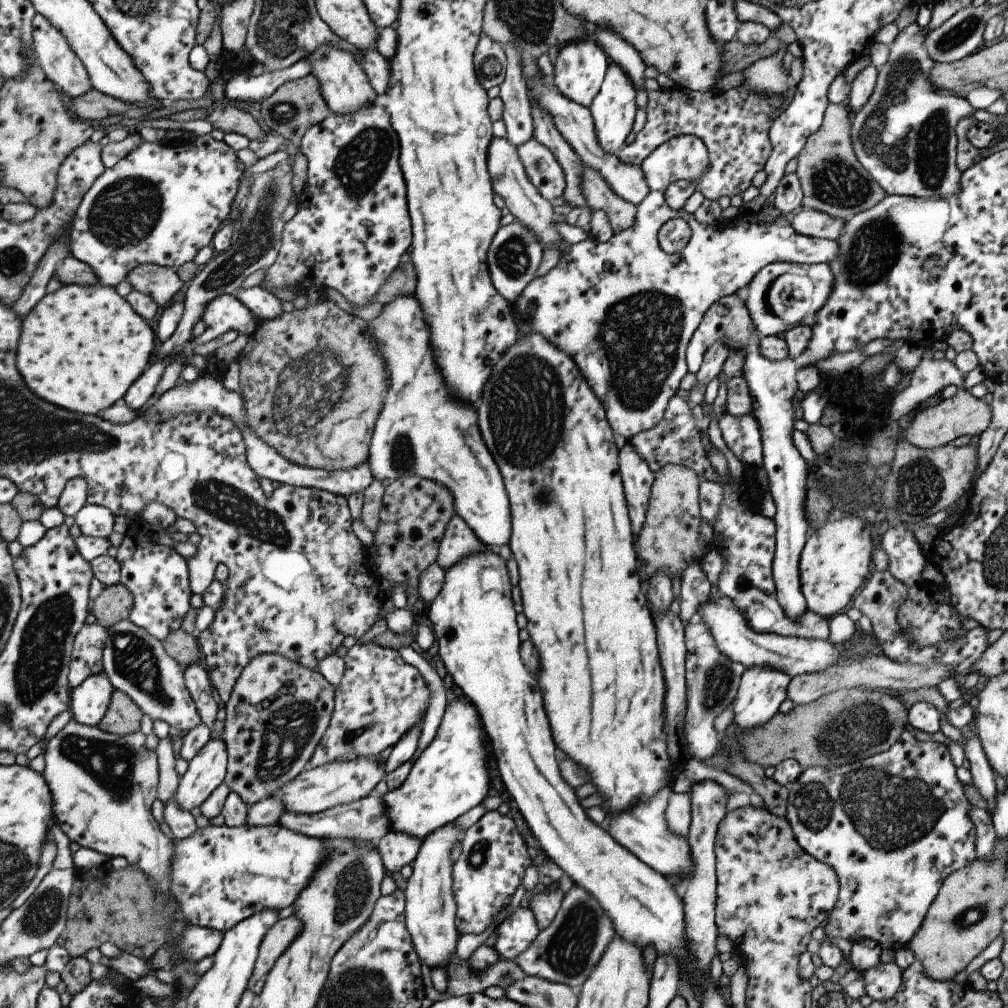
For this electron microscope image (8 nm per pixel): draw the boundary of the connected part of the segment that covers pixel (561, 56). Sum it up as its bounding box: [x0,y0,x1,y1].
[549,41,610,107]

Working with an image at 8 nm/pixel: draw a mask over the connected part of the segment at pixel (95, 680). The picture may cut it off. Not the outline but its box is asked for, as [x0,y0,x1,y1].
[69,672,113,726]

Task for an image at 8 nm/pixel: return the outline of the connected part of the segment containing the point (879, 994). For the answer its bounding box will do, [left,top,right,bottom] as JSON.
[858,961,903,1002]

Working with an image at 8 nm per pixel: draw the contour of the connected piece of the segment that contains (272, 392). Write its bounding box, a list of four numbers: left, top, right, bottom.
[236,286,386,471]

